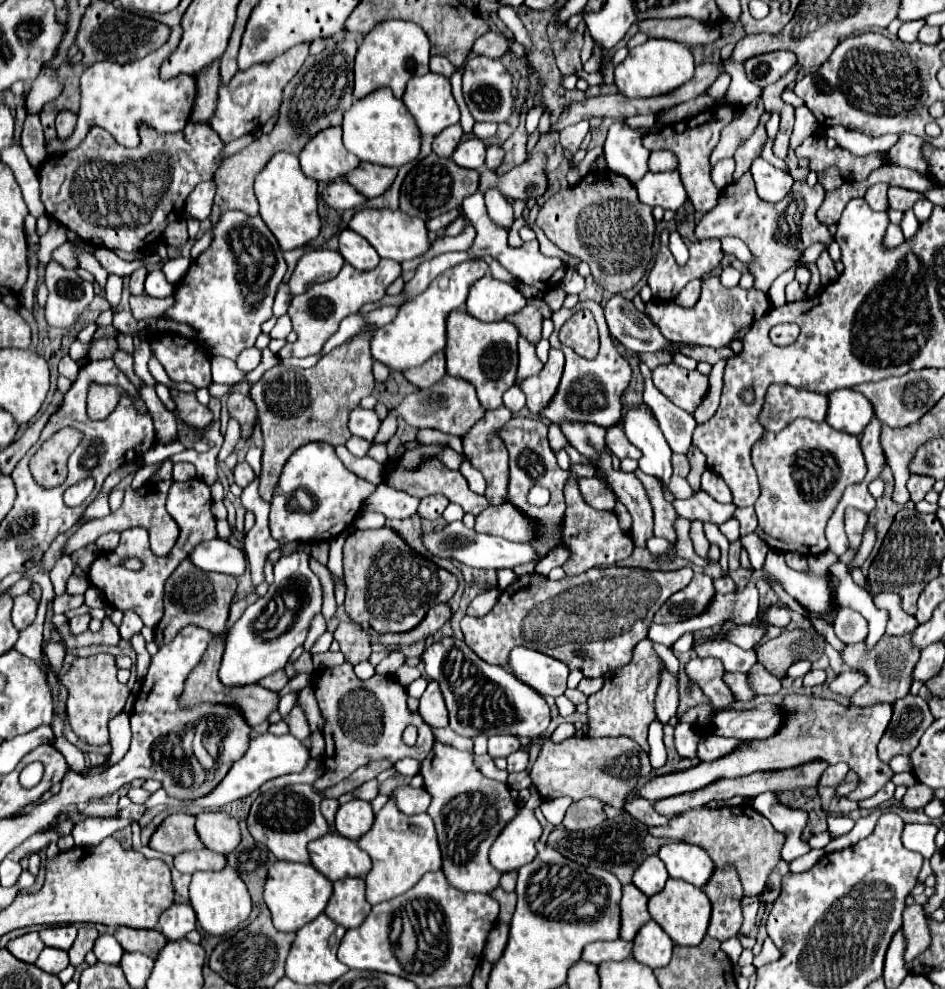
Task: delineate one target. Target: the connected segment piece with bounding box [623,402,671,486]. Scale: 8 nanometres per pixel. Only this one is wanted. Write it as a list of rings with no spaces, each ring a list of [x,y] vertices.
[[[645,402],[631,406],[623,418],[623,430],[631,444],[643,452],[639,468],[661,478],[667,486],[671,478],[671,448],[659,428],[653,410]]]

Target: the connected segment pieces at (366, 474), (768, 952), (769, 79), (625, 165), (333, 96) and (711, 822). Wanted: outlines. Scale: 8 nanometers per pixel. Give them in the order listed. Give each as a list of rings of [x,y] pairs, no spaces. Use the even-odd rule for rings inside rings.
[[[337,446],[335,450],[337,450],[337,456],[341,458],[341,462],[345,464],[345,468],[351,470],[353,474],[357,474],[359,478],[363,478],[371,484],[381,484],[385,480],[385,468],[381,464],[377,464],[373,458],[369,458],[369,456],[357,458],[345,446]]]
[[[767,938],[767,940],[765,940],[765,944],[763,944],[763,950],[755,956],[753,966],[755,966],[755,968],[759,968],[759,966],[763,966],[763,964],[769,964],[769,962],[777,960],[777,956],[779,956],[777,948],[775,948],[775,946],[773,946],[773,942]]]
[[[769,52],[769,54],[761,54],[755,58],[749,58],[743,66],[747,72],[747,78],[757,84],[759,88],[765,88],[769,84],[773,84],[775,80],[779,80],[793,64],[797,62],[793,52]]]
[[[615,122],[609,128],[605,140],[605,158],[609,170],[625,176],[631,182],[637,182],[647,172],[649,150],[643,148],[641,140],[649,134],[649,128],[631,128],[625,122]]]
[[[331,38],[327,40],[321,54],[309,56],[305,60],[301,70],[285,86],[281,116],[279,116],[277,126],[269,134],[263,134],[261,138],[257,138],[245,150],[223,160],[221,168],[217,168],[217,176],[213,178],[217,192],[215,192],[213,210],[209,216],[213,224],[217,224],[219,216],[227,210],[243,210],[249,216],[255,216],[259,212],[259,204],[253,194],[253,180],[263,170],[263,166],[269,162],[269,158],[275,152],[299,154],[301,148],[307,144],[307,140],[313,138],[319,130],[341,124],[343,112],[349,108],[349,104],[353,104],[355,52],[357,52],[357,42],[349,38]]]
[[[749,804],[723,806],[715,810],[705,808],[705,806],[693,808],[679,816],[673,816],[665,826],[647,828],[647,830],[655,838],[679,840],[679,842],[689,842],[689,844],[705,848],[705,852],[711,856],[711,860],[717,866],[735,864],[747,896],[757,896],[763,890],[769,872],[781,860],[781,848],[785,844],[785,834],[777,832],[771,826],[771,822]]]

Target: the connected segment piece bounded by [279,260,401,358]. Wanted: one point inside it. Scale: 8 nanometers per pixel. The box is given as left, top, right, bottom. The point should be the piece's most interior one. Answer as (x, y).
(315, 315)

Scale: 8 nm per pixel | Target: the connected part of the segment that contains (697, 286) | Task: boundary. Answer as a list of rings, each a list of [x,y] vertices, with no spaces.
[[[693,280],[689,282],[675,298],[675,302],[679,306],[693,306],[697,300],[699,300],[699,294],[701,294],[701,282],[699,280]]]

